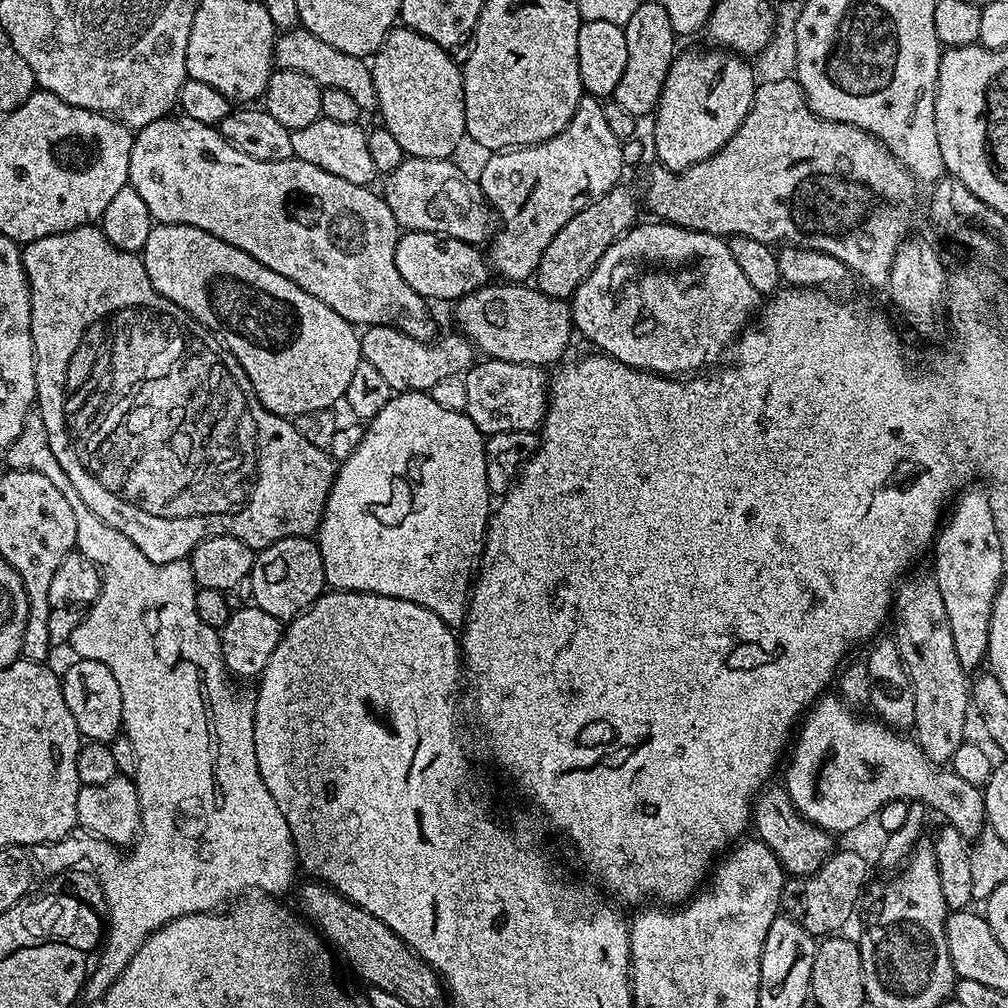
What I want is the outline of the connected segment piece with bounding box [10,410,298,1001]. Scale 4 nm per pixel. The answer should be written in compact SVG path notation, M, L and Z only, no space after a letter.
M33 410L28 415L22 426L22 434L18 434L18 438L10 446L11 452L11 467L13 469L46 474L46 478L50 478L50 482L54 482L54 486L58 486L58 490L62 490L66 502L70 505L70 510L74 510L74 523L78 526L75 551L86 557L100 573L100 593L96 601L81 615L78 626L74 626L74 634L70 634L67 647L72 648L73 653L71 655L73 657L102 662L108 667L110 674L114 674L114 678L118 681L118 690L122 693L122 718L124 719L122 728L130 738L130 742L134 746L134 754L138 757L138 766L136 767L134 779L138 802L140 803L140 833L131 845L130 851L132 853L129 856L123 856L120 853L123 851L117 845L105 840L97 840L92 833L83 830L74 830L58 842L37 844L31 849L33 856L31 856L31 859L39 871L41 868L44 872L59 874L75 869L77 866L87 866L94 873L100 889L104 892L104 902L108 905L109 915L106 921L106 935L102 940L102 951L99 953L101 956L97 955L95 957L94 967L88 981L84 983L82 993L85 1001L98 1000L103 997L104 991L119 978L122 970L128 965L130 958L142 946L145 938L152 932L159 930L164 924L169 924L174 918L194 914L195 912L215 912L221 906L243 897L240 895L243 892L250 891L251 888L261 888L264 891L261 893L264 894L282 891L291 882L292 875L298 872L296 847L292 841L290 826L286 826L286 818L282 818L282 810L278 810L278 802L274 802L274 798L270 798L270 790L266 790L266 782L262 782L262 774L258 770L258 758L254 754L254 730L252 729L251 719L224 720L227 716L242 711L244 704L242 701L236 700L236 692L232 689L231 682L233 683L233 681L230 679L228 669L224 666L224 655L220 649L220 638L217 629L206 626L206 622L202 622L202 618L198 618L198 610L194 610L197 586L191 563L188 560L175 560L165 564L150 562L150 558L146 558L146 554L142 554L142 550L138 550L138 546L134 546L134 542L130 542L130 538L126 538L126 534L122 534L122 530L114 530L114 526L102 522L102 518L98 518L98 514L94 514L94 510L90 510L90 506L86 506L86 502L82 502L82 498L78 498L78 490L74 490L74 486L70 486L70 478L66 478L66 470L62 470L62 466L58 466L58 458L54 458L54 450L50 450L46 426L42 422L39 411Z

